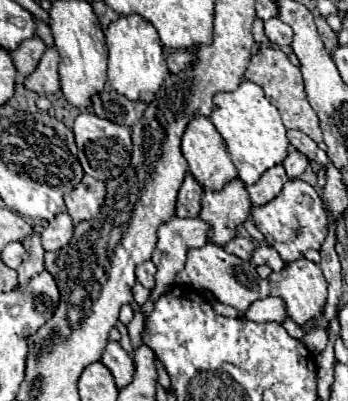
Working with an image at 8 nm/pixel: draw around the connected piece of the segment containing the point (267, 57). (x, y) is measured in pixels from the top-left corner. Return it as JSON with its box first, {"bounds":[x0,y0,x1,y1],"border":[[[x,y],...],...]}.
{"bounds":[244,48,322,142],"border":[[[260,48],[252,56],[244,78],[258,84],[264,90],[268,102],[274,104],[280,110],[280,116],[282,116],[282,122],[284,122],[286,128],[300,130],[300,132],[308,134],[314,142],[322,142],[322,130],[318,126],[318,116],[312,110],[312,106],[306,98],[306,92],[304,92],[302,72],[288,60],[288,56],[282,50],[278,50],[278,48]]]}

